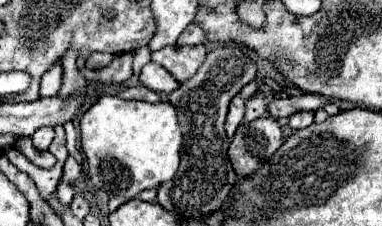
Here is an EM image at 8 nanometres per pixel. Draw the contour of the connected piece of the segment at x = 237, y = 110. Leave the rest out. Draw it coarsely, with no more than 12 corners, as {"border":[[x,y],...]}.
{"border":[[235,95],[229,105],[225,131],[233,137],[245,113],[245,99]]}

